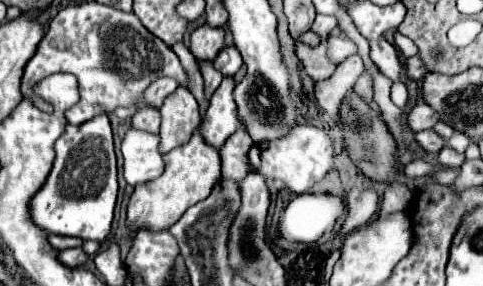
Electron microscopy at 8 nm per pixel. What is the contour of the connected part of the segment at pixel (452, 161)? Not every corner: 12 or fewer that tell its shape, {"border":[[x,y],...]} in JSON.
{"border":[[445,146],[439,152],[443,164],[449,168],[461,168],[465,154]]}

